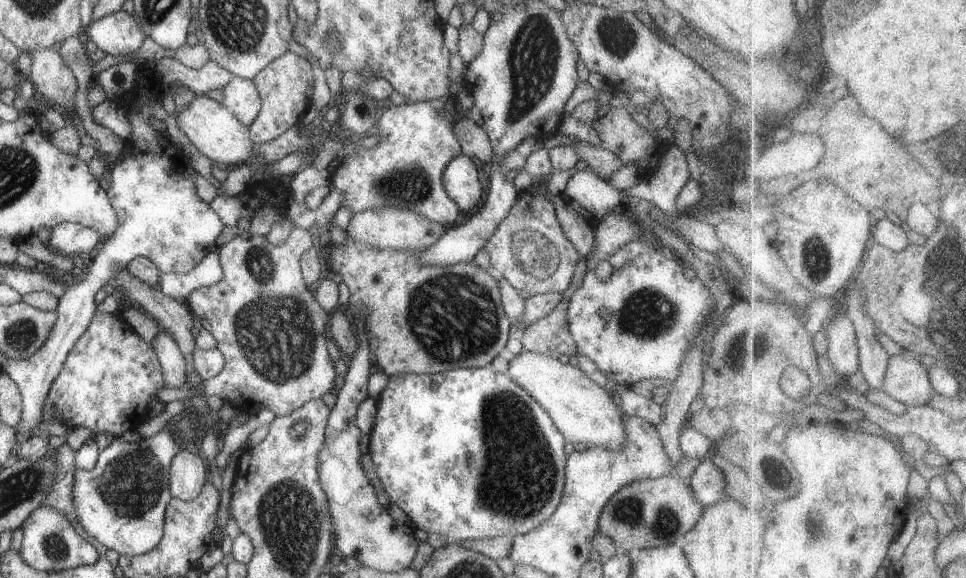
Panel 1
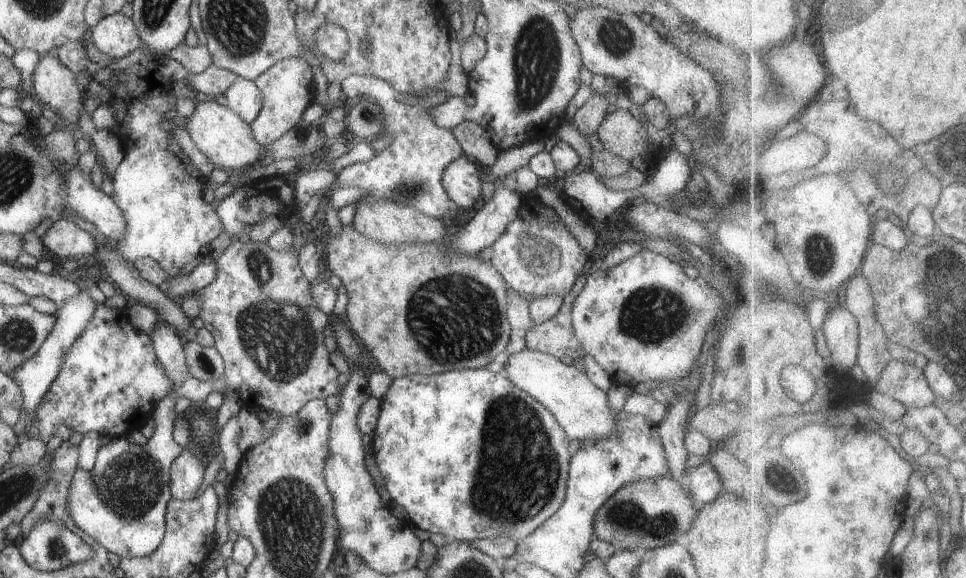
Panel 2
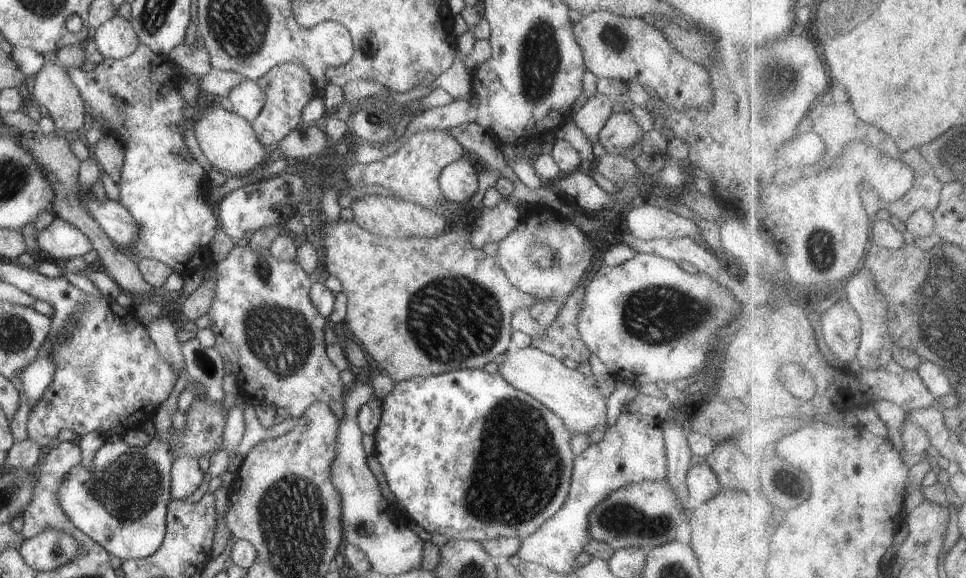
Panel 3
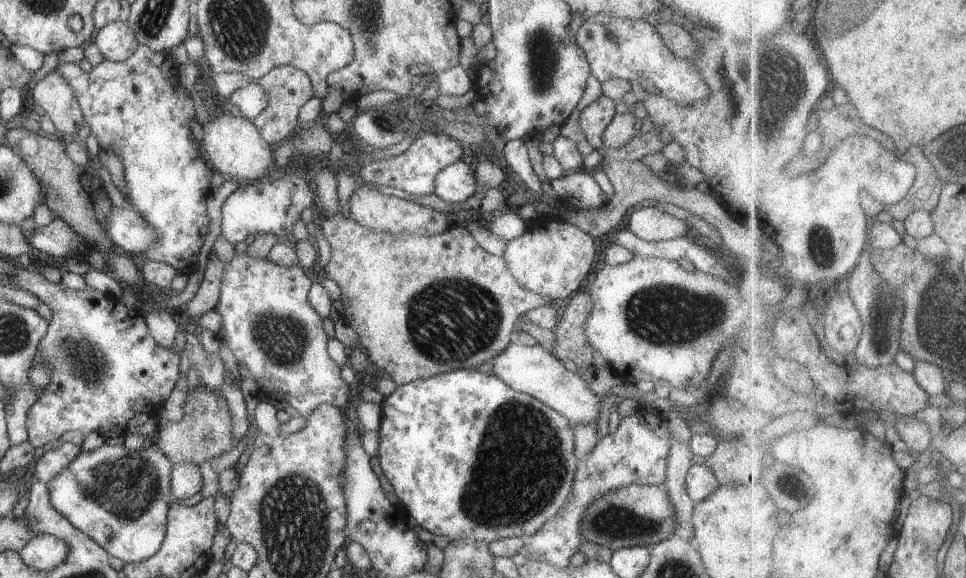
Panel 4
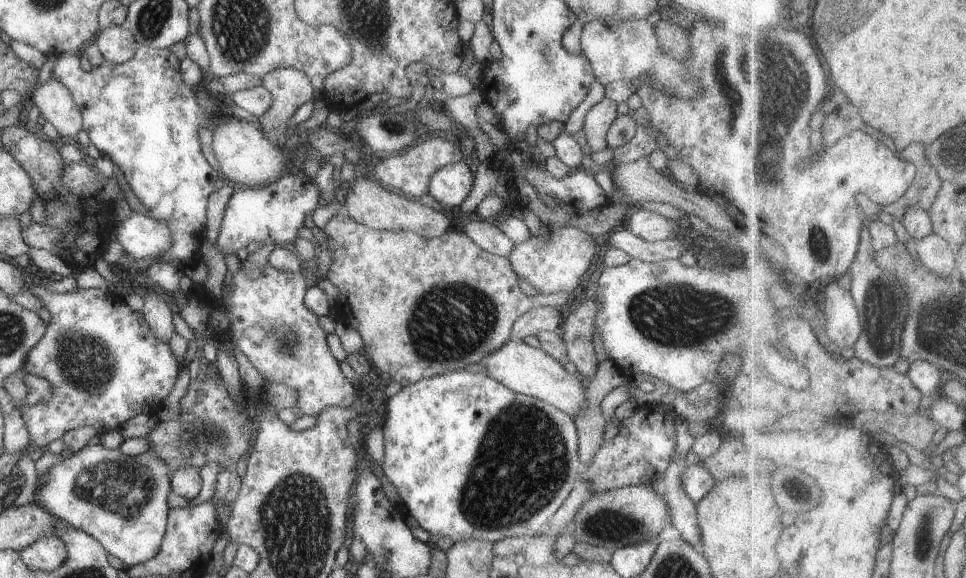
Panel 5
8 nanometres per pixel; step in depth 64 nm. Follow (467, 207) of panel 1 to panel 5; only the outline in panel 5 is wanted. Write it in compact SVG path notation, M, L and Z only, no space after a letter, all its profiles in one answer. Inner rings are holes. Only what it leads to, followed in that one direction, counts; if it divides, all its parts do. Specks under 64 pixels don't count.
M461 160L440 168L428 184L428 193L442 207L461 205L474 186L470 167Z

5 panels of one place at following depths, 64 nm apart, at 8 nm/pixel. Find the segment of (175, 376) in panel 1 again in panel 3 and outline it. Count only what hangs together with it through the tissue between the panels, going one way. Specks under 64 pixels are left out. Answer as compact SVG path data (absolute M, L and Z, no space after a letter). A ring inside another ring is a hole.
M163 314L153 318L145 327L152 342L158 348L158 352L164 356L164 360L168 360L168 364L172 364L172 370L179 375L184 370L186 363L184 362L182 343L176 336L178 331L172 323L168 314Z

